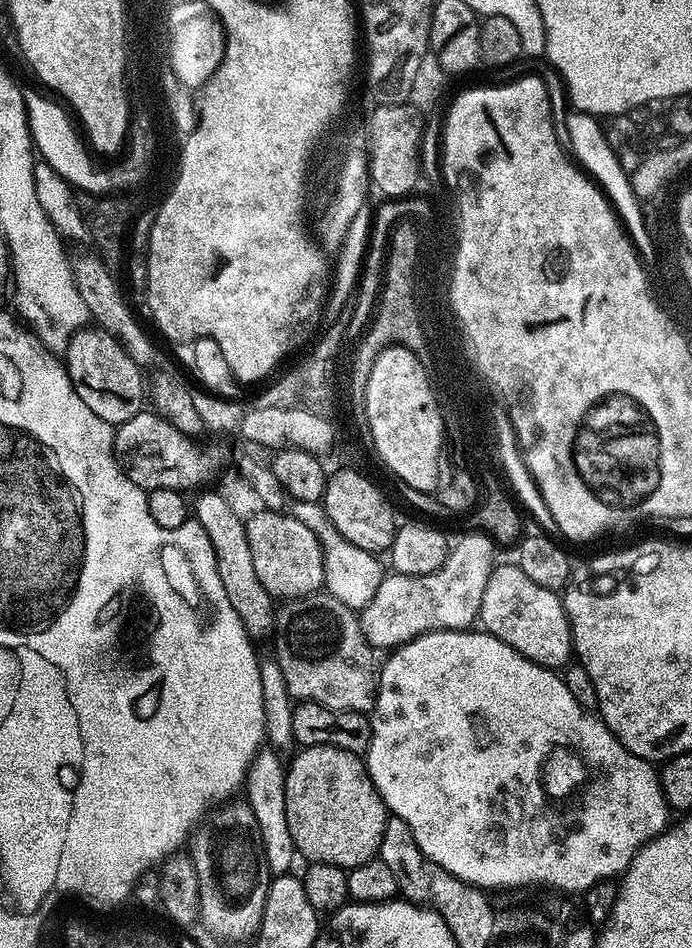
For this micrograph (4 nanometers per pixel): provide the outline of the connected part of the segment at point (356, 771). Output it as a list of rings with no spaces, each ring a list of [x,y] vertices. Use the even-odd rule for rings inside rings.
[[[329,744],[301,747],[299,751],[284,773],[286,822],[290,825],[290,838],[294,838],[297,853],[313,864],[333,864],[345,870],[362,866],[379,853],[382,830],[386,830],[390,815],[370,778],[367,763],[357,753]]]

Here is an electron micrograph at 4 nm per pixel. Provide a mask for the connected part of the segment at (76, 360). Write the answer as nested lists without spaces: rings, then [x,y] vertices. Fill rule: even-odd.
[[[82,330],[68,344],[66,367],[78,398],[107,424],[119,426],[146,408],[146,380],[140,373],[137,357],[132,356],[116,337],[103,330]]]

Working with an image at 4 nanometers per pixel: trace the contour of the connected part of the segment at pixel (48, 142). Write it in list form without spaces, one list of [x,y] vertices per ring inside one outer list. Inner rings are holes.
[[[30,90],[24,92],[28,129],[32,131],[32,142],[39,159],[45,164],[54,166],[54,170],[58,170],[58,174],[62,174],[66,182],[81,193],[88,194],[91,188],[104,189],[104,176],[100,176],[104,168],[92,161],[93,153],[86,147],[73,117],[66,111],[63,103],[55,104],[54,101],[47,100],[43,96],[45,95],[43,91],[40,92],[30,92]]]

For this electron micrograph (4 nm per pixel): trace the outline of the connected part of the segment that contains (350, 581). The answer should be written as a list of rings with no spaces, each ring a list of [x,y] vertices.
[[[292,500],[290,504],[290,515],[302,526],[310,526],[318,538],[318,542],[324,548],[326,557],[326,567],[324,570],[324,588],[327,595],[338,598],[347,608],[353,610],[362,610],[374,598],[378,590],[380,581],[384,579],[385,569],[380,569],[380,564],[375,555],[350,542],[346,542],[335,526],[330,522],[328,515],[324,510],[323,503],[315,504],[314,502],[302,502],[301,500]]]

